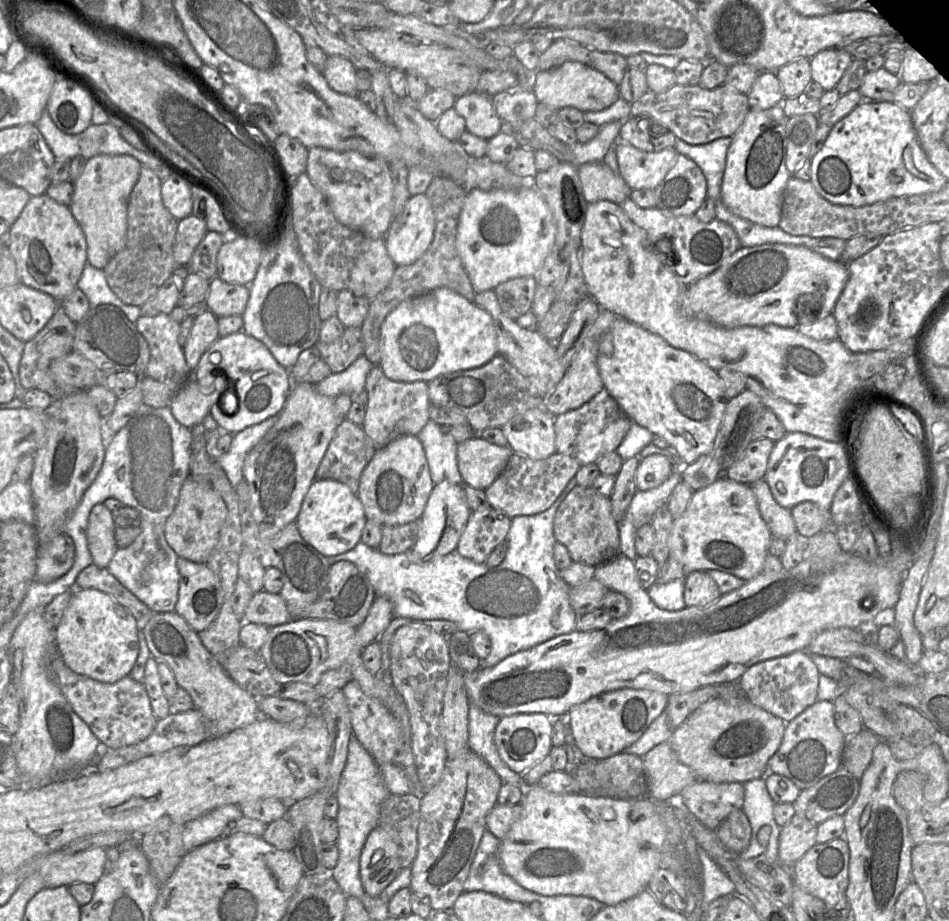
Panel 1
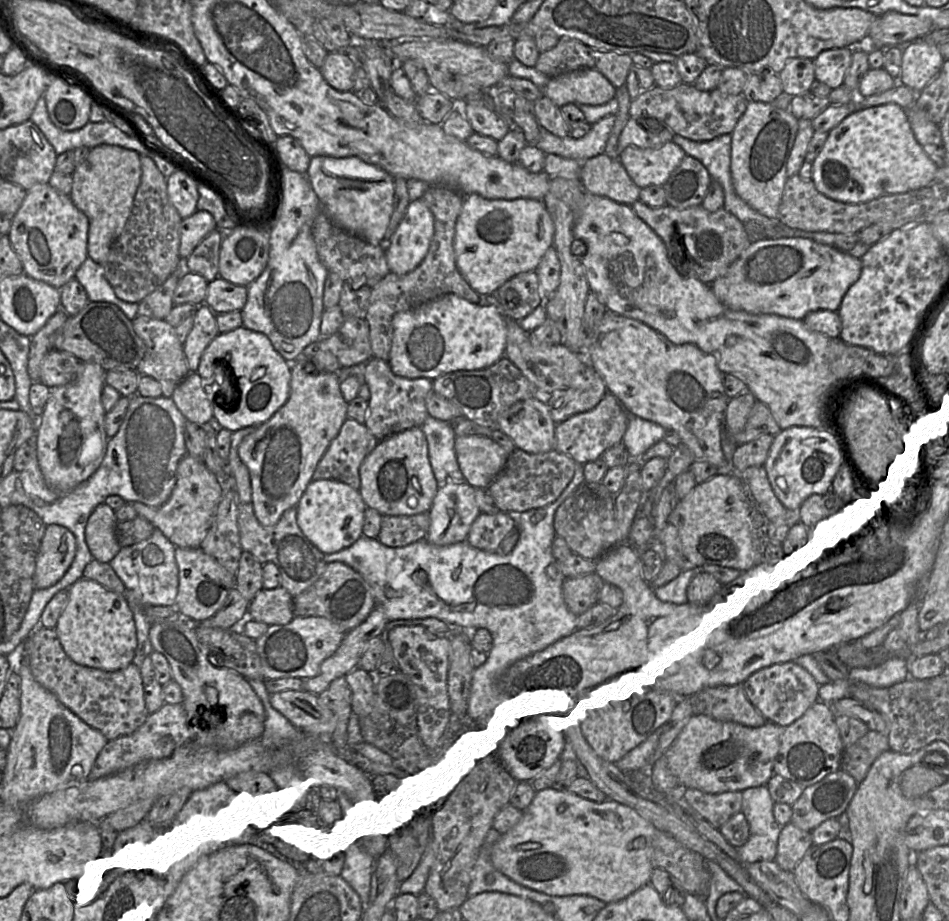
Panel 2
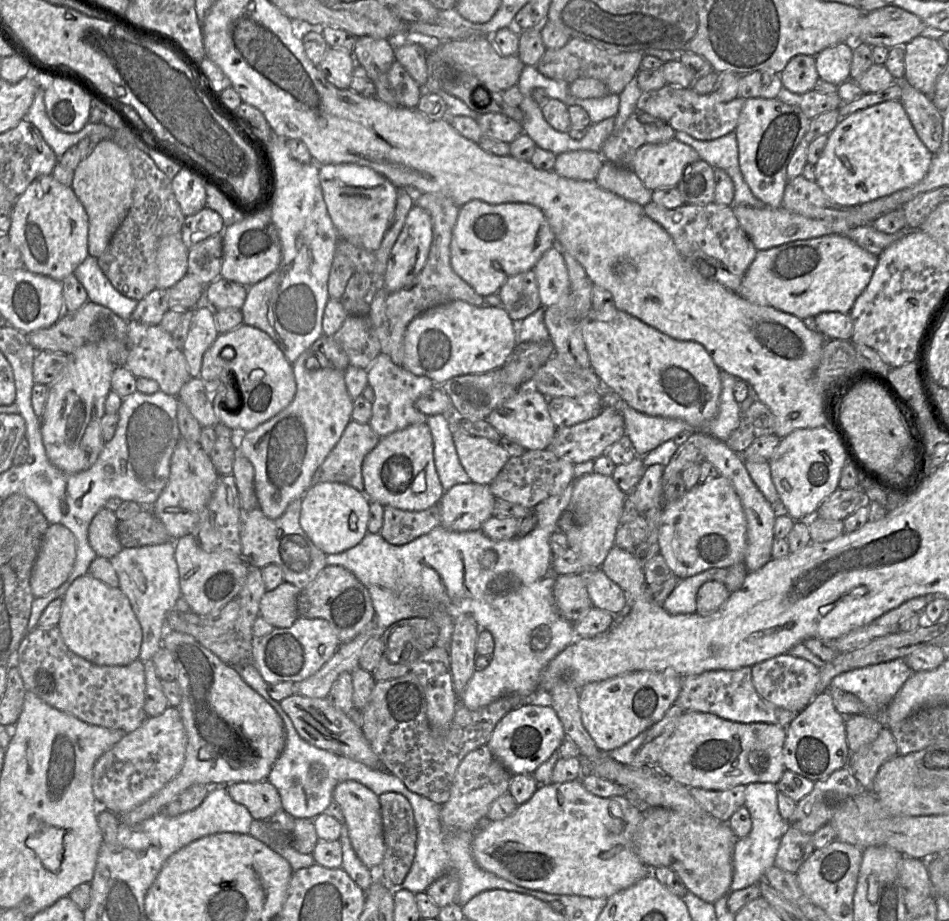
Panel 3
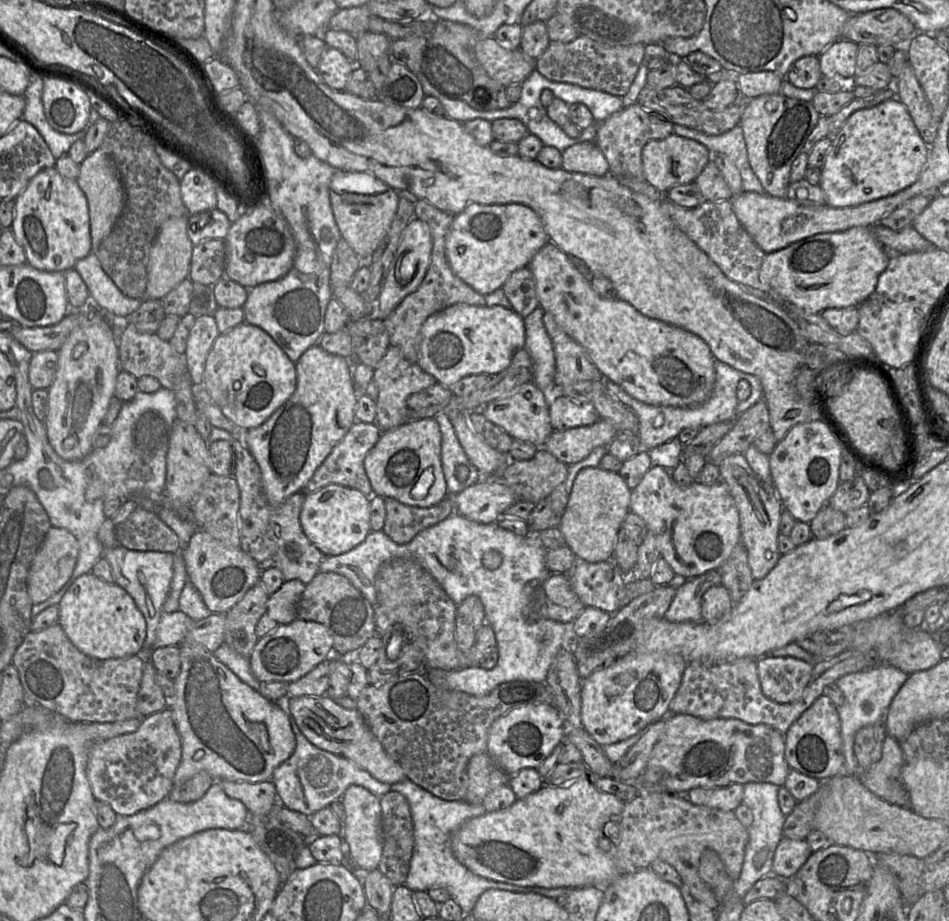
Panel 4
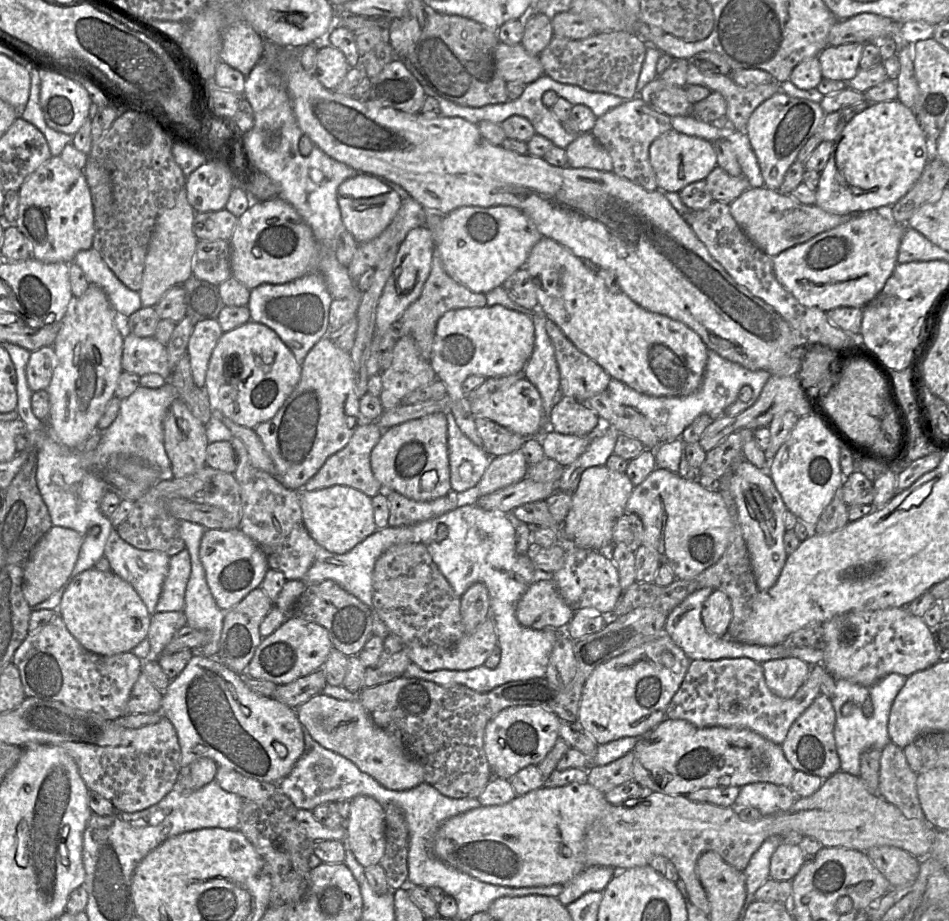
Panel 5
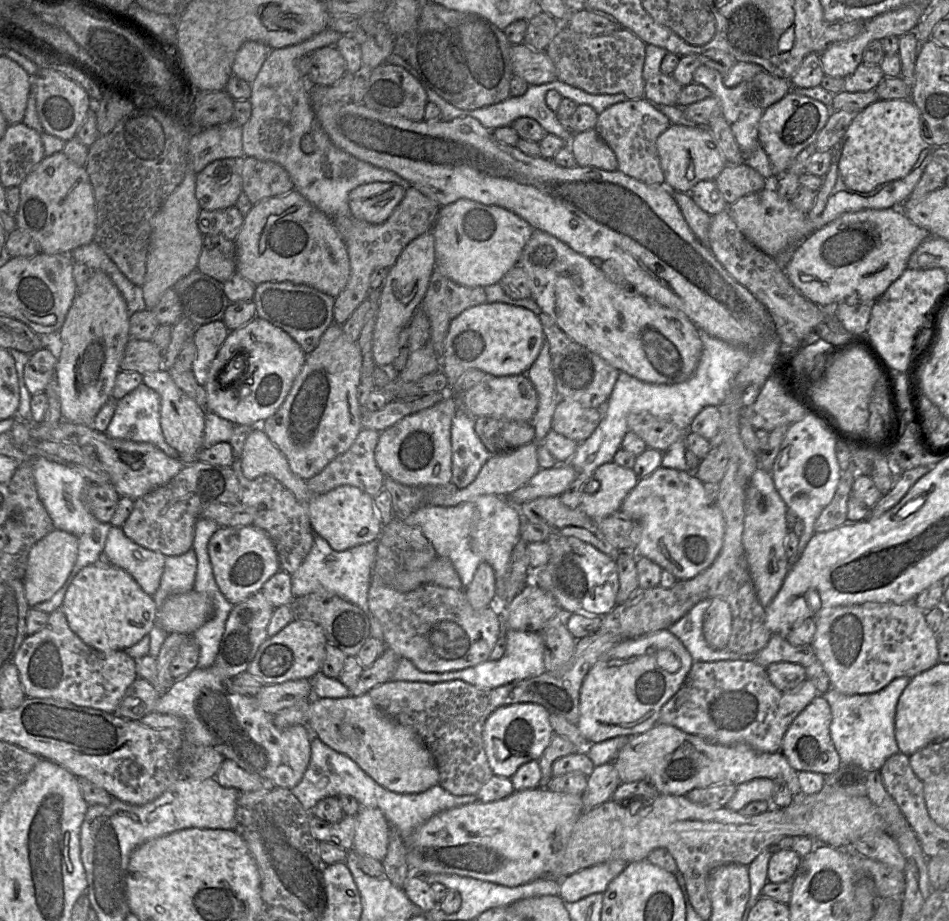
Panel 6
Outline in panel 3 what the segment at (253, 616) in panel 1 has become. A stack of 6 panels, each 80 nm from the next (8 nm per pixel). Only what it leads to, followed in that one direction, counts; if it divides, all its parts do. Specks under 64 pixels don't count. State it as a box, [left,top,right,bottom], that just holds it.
[259,582,300,628]

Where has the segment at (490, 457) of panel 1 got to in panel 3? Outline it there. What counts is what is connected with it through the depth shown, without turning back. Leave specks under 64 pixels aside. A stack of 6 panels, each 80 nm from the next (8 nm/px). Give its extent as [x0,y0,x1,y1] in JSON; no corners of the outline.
[453,426,509,485]

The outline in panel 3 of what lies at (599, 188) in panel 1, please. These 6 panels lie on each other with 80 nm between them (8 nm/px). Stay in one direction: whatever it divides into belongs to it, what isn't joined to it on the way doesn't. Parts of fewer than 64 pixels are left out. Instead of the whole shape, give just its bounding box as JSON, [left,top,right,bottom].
[595,161,652,206]

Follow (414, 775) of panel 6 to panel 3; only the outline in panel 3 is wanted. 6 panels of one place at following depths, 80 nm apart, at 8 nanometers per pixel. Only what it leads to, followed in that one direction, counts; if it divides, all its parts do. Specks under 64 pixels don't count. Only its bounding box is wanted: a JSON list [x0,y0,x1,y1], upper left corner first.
[280,694,383,769]

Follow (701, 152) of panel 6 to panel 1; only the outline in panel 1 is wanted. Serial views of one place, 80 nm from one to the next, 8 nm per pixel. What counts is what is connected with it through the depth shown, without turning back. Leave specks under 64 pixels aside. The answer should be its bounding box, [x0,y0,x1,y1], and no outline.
[615,140,678,190]

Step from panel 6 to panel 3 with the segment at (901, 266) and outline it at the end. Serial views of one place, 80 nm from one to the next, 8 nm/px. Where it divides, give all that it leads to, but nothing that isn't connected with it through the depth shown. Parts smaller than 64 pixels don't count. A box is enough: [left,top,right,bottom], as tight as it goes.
[738,234,878,322]

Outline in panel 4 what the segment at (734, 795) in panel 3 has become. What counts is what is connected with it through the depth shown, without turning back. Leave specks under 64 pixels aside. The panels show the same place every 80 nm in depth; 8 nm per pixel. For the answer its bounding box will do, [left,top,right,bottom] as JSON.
[686,784,744,811]

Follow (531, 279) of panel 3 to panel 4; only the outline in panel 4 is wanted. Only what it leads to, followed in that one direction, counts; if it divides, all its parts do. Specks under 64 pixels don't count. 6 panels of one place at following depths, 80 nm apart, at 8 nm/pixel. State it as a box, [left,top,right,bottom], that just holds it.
[501,267,540,318]

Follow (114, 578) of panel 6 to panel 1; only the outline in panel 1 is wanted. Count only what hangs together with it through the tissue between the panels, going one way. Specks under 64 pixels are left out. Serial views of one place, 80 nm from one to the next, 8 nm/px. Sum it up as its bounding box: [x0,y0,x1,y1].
[55,588,138,683]

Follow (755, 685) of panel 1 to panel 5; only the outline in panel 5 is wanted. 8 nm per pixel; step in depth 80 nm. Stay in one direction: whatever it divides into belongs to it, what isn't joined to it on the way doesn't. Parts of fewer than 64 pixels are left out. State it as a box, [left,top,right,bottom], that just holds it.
[762,657,811,699]

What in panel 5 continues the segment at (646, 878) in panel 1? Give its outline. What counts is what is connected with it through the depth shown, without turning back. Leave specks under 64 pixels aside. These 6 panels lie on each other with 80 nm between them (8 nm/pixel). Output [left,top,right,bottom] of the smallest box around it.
[433,783,610,887]

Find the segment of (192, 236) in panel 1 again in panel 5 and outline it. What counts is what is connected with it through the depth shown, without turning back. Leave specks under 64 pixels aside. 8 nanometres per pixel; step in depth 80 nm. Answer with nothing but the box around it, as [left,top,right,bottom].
[193,209,238,241]

